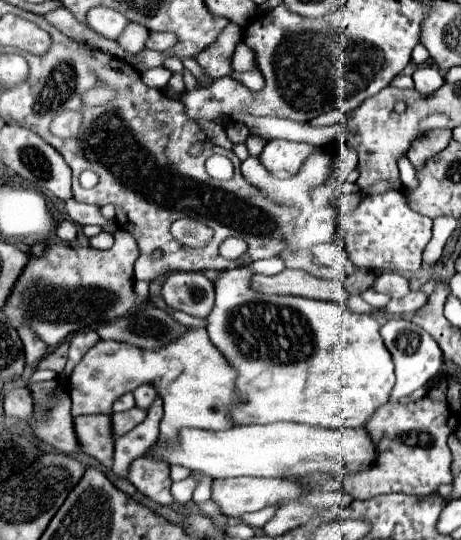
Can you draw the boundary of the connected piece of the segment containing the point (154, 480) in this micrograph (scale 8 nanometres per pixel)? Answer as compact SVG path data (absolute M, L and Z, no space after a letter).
M151 456L137 458L129 468L129 482L147 498L151 498L157 504L171 506L175 500L171 498L171 476L169 466L165 462L159 462Z

